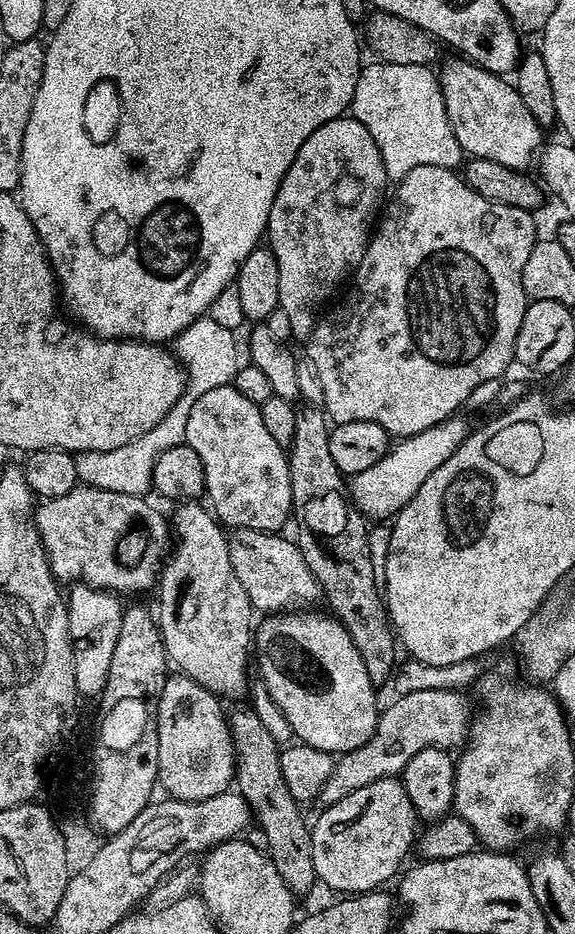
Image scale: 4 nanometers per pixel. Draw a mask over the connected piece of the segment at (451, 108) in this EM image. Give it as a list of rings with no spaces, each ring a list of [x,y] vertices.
[[[445,59],[444,69],[439,69],[440,89],[446,102],[446,114],[458,138],[461,153],[472,158],[490,158],[521,170],[531,169],[542,148],[542,125],[526,110],[515,83],[508,84],[503,75],[486,70],[470,60]]]

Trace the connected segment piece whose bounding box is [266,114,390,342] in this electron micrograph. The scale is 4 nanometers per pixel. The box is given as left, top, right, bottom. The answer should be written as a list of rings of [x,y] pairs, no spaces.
[[[350,114],[318,126],[302,142],[302,150],[278,186],[266,229],[267,247],[278,262],[279,308],[290,317],[293,341],[307,341],[323,304],[362,262],[388,187],[386,166],[382,166],[382,154],[378,154],[370,130]]]

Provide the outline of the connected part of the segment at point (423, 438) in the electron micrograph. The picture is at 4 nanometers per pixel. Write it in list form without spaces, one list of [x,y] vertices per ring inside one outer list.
[[[460,419],[443,420],[438,426],[430,426],[430,430],[422,430],[422,434],[403,437],[389,447],[382,462],[374,462],[370,470],[362,470],[362,474],[351,477],[350,500],[360,515],[372,522],[388,522],[397,516],[406,502],[418,494],[418,486],[422,486],[422,482],[426,482],[426,478],[430,478],[430,474],[434,474],[468,437],[470,425]]]

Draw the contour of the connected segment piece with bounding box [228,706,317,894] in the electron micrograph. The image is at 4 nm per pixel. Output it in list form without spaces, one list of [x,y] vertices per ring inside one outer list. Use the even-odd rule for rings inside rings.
[[[244,706],[236,713],[228,716],[228,729],[232,735],[232,745],[236,751],[236,774],[234,777],[235,787],[252,811],[255,823],[262,830],[266,830],[266,838],[270,841],[267,853],[274,862],[274,870],[282,874],[282,882],[292,889],[293,893],[301,894],[311,884],[317,883],[316,871],[314,870],[314,846],[312,845],[312,829],[309,821],[304,821],[300,813],[301,805],[286,790],[286,782],[282,779],[282,766],[280,765],[281,745],[277,744],[274,737],[262,726],[258,714],[254,714],[251,707]]]

